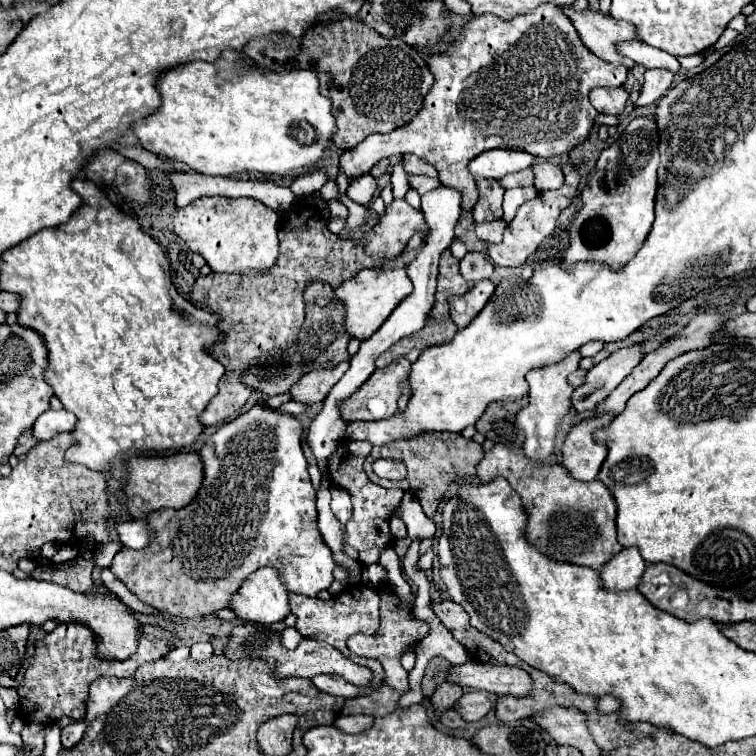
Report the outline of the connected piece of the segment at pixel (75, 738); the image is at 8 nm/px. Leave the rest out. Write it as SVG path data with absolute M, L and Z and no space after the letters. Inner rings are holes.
M76 720L74 724L66 726L62 730L62 748L66 748L66 750L68 748L74 748L82 740L82 736L86 732L86 726L88 726L86 720Z

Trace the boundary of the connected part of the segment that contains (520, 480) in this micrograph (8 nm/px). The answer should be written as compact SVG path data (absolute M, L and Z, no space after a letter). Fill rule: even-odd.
M496 444L476 468L482 482L504 476L520 494L528 512L526 538L544 554L562 562L592 566L600 570L614 554L622 550L616 538L616 500L600 480L580 482L572 478L562 464L538 464L524 456L522 448Z

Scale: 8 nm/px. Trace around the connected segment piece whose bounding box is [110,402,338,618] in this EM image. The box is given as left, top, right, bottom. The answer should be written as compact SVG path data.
M264 402L254 404L252 410L224 424L200 450L204 460L204 484L196 500L180 510L150 512L148 520L156 530L152 544L146 550L122 548L110 566L112 574L144 604L180 618L196 618L230 608L232 596L238 592L244 578L262 566L280 570L282 580L290 584L296 594L316 596L328 590L338 564L316 526L316 490L310 484L300 438L302 422L296 416L280 414Z

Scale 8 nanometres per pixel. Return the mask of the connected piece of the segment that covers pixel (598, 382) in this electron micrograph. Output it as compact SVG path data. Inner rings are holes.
M638 346L622 348L610 354L606 360L596 364L588 374L582 386L574 388L572 406L578 414L594 412L598 402L606 400L606 396L632 372L632 368L642 360L642 352Z

